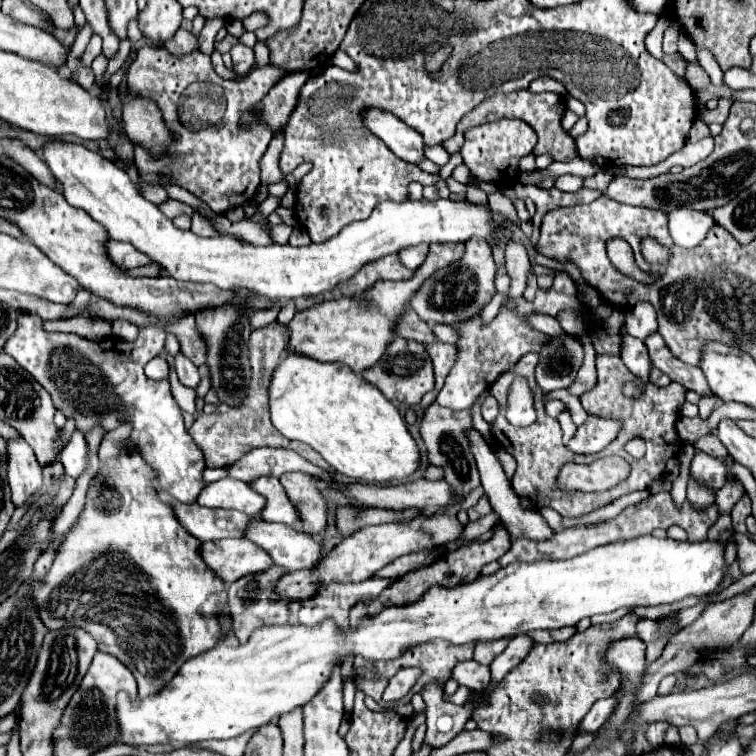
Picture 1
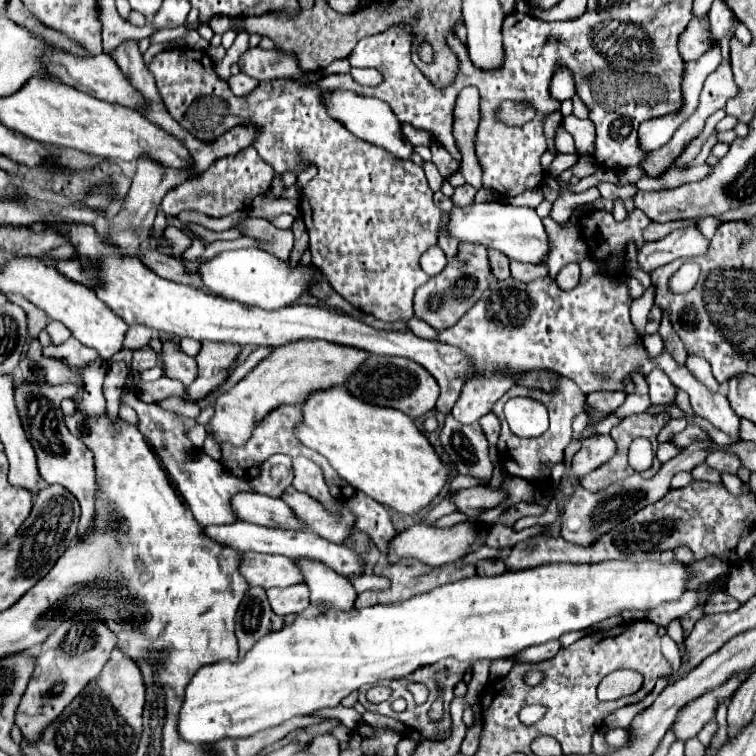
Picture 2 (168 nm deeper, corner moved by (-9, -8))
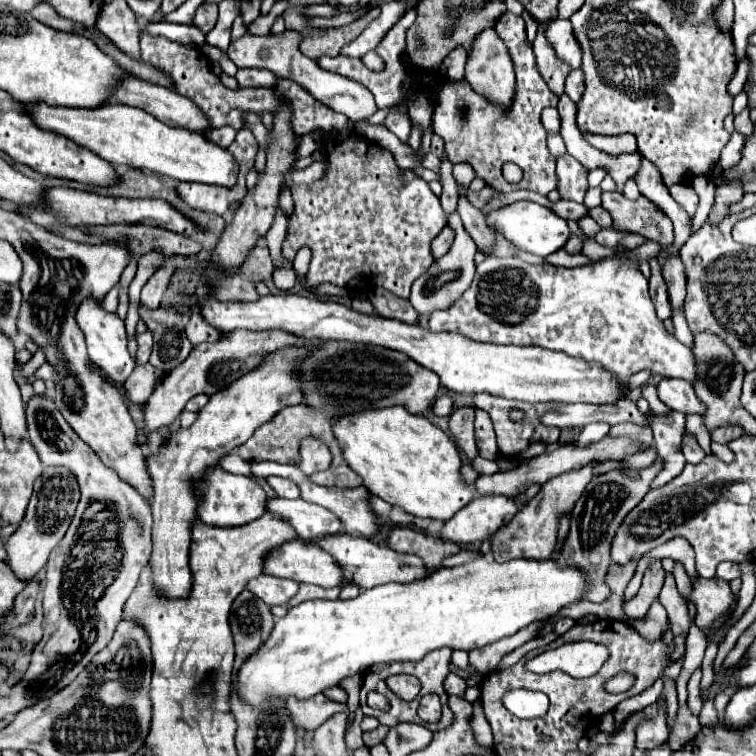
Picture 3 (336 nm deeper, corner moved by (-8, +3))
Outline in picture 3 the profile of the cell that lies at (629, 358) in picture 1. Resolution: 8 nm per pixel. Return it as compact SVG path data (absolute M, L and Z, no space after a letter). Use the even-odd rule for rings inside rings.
M662 379L658 385L658 397L672 409L684 415L704 415L706 407L698 401L694 387L682 379Z

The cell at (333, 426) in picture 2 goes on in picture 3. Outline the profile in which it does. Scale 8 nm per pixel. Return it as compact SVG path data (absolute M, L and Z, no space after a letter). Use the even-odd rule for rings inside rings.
M386 407L374 411L362 411L354 415L344 415L332 421L332 431L338 443L344 447L344 459L362 477L364 487L384 499L390 505L402 507L414 517L426 517L436 521L448 521L456 511L466 507L474 497L474 485L466 485L460 475L460 451L456 443L436 425L432 425L422 415L412 415L404 407Z

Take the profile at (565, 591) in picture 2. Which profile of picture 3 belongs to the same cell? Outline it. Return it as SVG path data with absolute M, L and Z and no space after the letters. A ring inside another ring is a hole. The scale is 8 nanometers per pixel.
M478 557L458 567L440 567L430 577L420 581L386 583L366 591L362 589L360 595L350 601L304 601L276 621L268 641L242 665L238 677L238 693L252 705L258 705L272 695L282 699L308 699L374 663L420 661L426 653L440 647L464 651L484 647L514 635L532 621L552 617L562 607L580 601L586 585L584 579L586 575L580 569L560 567L552 559L514 559L508 563L496 563L492 559Z

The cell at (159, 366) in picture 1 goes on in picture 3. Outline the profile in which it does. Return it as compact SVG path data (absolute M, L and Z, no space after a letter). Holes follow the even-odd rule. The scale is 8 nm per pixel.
M84 299L84 303L78 307L76 321L78 321L80 329L86 335L90 359L104 371L104 375L108 379L112 379L114 383L124 383L130 377L130 373L134 371L134 361L132 361L132 357L130 357L130 353L126 349L124 321L116 313L106 313L102 309L102 305L92 301L92 299Z

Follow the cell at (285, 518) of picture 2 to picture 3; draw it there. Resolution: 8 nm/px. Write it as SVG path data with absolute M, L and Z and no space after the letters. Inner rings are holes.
M270 499L266 509L270 513L278 513L282 519L286 519L298 533L300 539L304 541L312 541L324 535L338 535L342 533L342 523L338 521L338 517L334 513L330 513L328 509L314 505L314 503L306 503L302 499Z

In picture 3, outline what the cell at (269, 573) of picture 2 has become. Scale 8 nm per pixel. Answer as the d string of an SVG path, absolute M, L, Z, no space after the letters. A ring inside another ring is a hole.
M302 539L284 543L282 547L268 553L266 559L264 559L264 573L274 575L274 577L292 579L296 583L312 583L312 585L320 585L320 587L334 587L334 585L344 585L346 583L344 571L336 563L336 559L330 557L330 553L322 551L318 545L306 543Z

